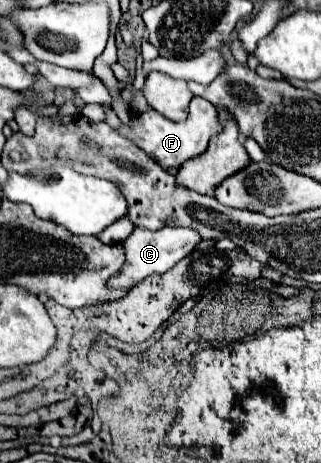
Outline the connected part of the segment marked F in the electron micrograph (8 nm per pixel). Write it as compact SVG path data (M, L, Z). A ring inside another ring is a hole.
M194 97L189 104L188 119L182 121L182 123L168 121L166 117L160 117L158 111L148 109L142 115L136 115L134 119L130 119L130 123L122 125L118 131L124 137L128 137L130 141L134 141L160 167L170 169L170 167L180 167L190 157L202 155L206 151L206 147L208 147L210 137L218 135L222 131L222 125L218 123L216 107L212 103L208 103L206 99Z

